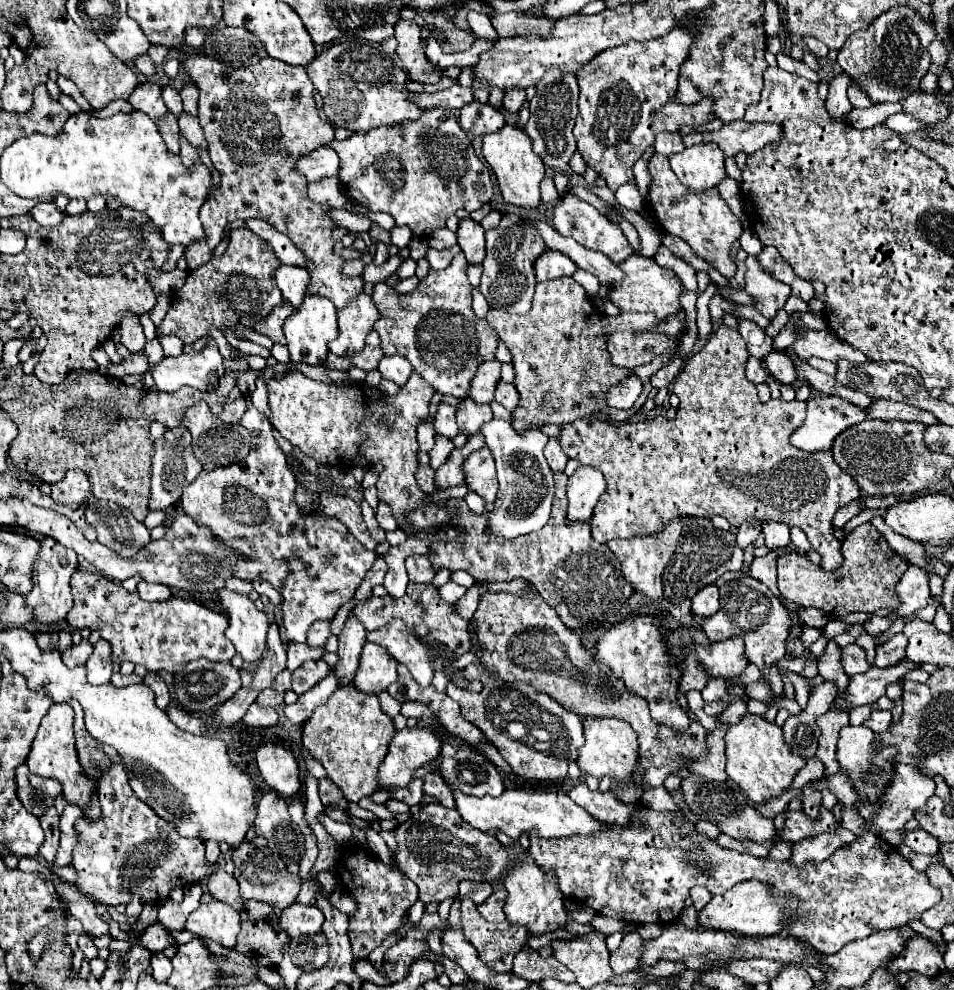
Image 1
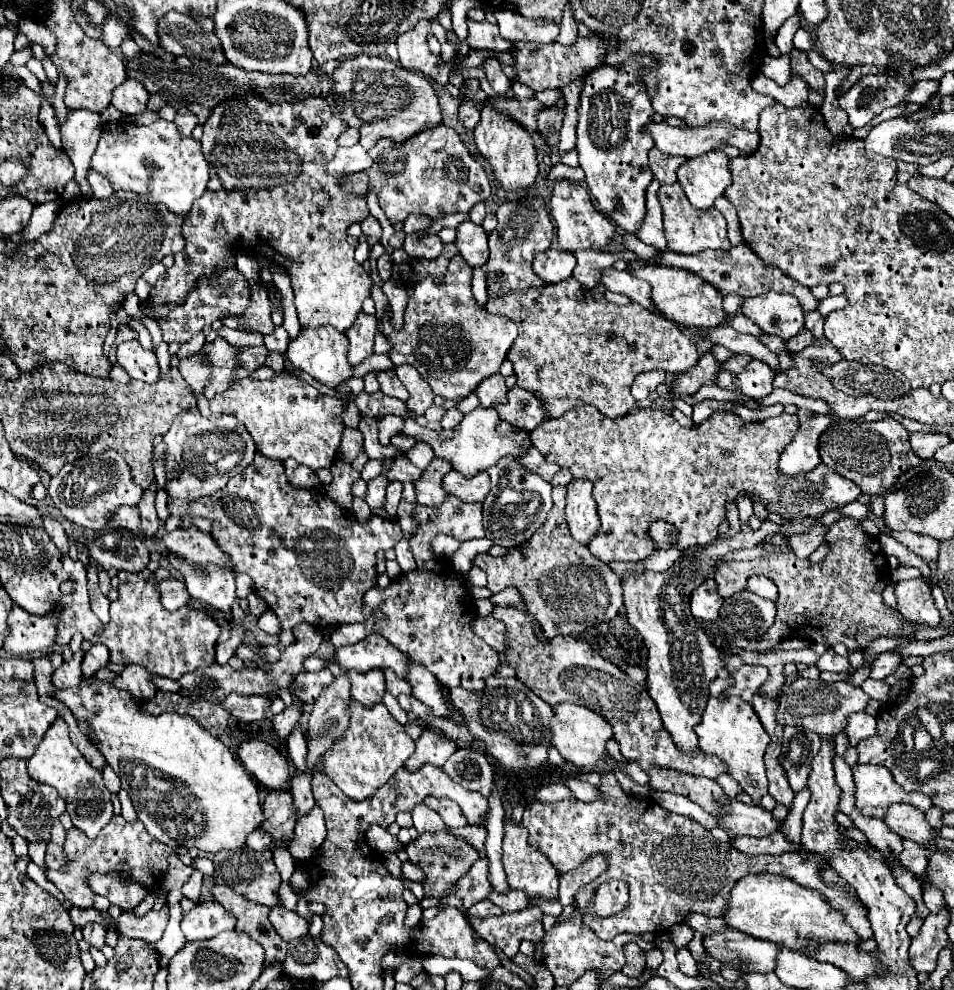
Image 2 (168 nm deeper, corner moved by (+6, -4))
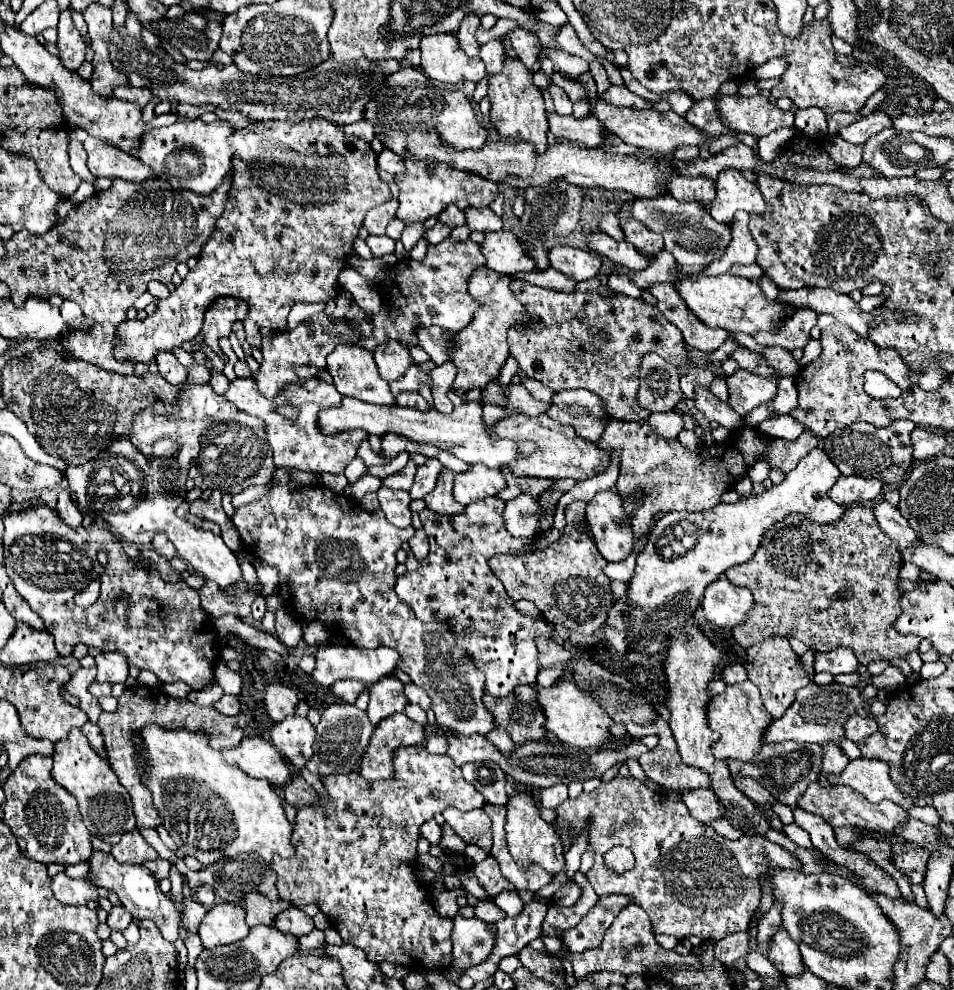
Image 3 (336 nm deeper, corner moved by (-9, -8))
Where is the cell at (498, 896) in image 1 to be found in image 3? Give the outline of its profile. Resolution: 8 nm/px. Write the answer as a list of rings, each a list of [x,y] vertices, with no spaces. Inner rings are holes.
[[[476,903],[474,915],[480,917],[482,921],[488,921],[488,923],[496,923],[496,921],[504,919],[504,911],[500,911],[494,903]]]

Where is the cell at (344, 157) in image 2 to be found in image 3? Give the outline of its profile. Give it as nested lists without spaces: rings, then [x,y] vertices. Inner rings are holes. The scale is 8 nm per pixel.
[[[384,149],[380,155],[378,155],[378,167],[386,173],[404,173],[404,159],[396,153],[392,153],[390,149]]]

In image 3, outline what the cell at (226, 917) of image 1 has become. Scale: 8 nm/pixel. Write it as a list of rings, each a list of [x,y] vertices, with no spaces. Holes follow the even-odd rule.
[[[232,903],[214,905],[200,923],[200,939],[206,949],[216,945],[230,945],[242,941],[248,933],[248,925],[244,921],[244,909]]]

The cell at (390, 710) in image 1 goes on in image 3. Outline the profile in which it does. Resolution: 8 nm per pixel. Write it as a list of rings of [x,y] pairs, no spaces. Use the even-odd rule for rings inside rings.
[[[408,705],[406,707],[406,711],[404,711],[410,719],[414,719],[416,723],[420,723],[420,725],[426,725],[426,711],[422,709],[422,707],[418,707],[418,705]]]

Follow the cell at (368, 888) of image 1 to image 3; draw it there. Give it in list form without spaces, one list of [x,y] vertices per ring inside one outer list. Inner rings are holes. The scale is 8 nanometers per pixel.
[[[422,745],[396,749],[392,763],[394,777],[384,781],[368,781],[360,771],[320,777],[328,801],[318,795],[318,805],[298,809],[292,833],[296,857],[284,861],[276,857],[272,869],[278,873],[278,891],[282,899],[292,901],[294,907],[316,903],[330,925],[342,935],[344,943],[364,949],[370,961],[390,961],[418,971],[444,971],[452,965],[450,931],[453,919],[442,919],[436,913],[430,889],[416,877],[420,825],[448,807],[466,811],[480,809],[484,797],[462,777],[460,767],[456,767],[448,755],[432,755]]]

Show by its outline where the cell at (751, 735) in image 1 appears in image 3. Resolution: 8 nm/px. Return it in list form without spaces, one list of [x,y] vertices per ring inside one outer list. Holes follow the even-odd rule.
[[[742,681],[736,685],[728,685],[724,693],[712,695],[710,703],[706,705],[706,717],[708,717],[708,727],[720,735],[718,741],[712,743],[712,753],[716,759],[740,759],[740,761],[752,761],[752,757],[760,751],[760,733],[772,723],[770,713],[766,713],[760,691],[754,683]]]

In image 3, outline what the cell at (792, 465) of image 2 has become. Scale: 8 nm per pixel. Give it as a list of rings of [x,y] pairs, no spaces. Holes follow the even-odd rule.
[[[814,449],[792,469],[782,483],[764,489],[762,495],[740,497],[736,503],[720,503],[712,509],[690,513],[666,513],[654,527],[648,545],[638,553],[634,579],[628,581],[630,625],[626,627],[626,645],[646,657],[664,653],[674,629],[680,629],[700,607],[704,589],[724,575],[726,569],[746,563],[754,557],[766,529],[788,513],[802,513],[812,521],[828,523],[840,519],[844,507],[828,497],[840,471],[822,449]]]

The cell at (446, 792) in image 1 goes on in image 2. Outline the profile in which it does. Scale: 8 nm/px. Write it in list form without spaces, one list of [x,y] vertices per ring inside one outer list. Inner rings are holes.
[[[425,797],[423,801],[427,807],[431,807],[433,811],[437,811],[443,819],[443,823],[451,829],[457,829],[457,827],[463,827],[467,825],[461,809],[457,803],[453,803],[451,799],[437,799],[437,797]]]

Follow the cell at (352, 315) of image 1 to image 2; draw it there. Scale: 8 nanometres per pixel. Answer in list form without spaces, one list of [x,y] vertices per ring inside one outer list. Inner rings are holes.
[[[359,313],[355,323],[345,331],[349,339],[349,349],[347,349],[347,361],[351,365],[361,363],[365,357],[373,353],[373,337],[377,333],[377,317]]]

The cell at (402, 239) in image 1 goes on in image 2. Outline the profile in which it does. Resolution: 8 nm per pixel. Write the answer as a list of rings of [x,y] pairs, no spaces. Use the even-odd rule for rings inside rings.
[[[407,217],[403,221],[403,233],[411,235],[411,233],[415,233],[419,229],[425,229],[427,225],[431,225],[431,221],[425,221],[425,217]]]

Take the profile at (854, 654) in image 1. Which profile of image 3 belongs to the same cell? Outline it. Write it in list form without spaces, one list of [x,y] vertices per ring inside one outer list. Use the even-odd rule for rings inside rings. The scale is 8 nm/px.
[[[836,647],[832,651],[816,653],[816,657],[814,657],[814,671],[816,673],[820,673],[820,671],[828,671],[832,675],[854,673],[856,667],[858,667],[858,661],[848,647]]]

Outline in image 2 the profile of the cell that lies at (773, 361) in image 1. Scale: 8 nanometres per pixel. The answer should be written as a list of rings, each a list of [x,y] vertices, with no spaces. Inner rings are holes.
[[[753,359],[743,373],[737,375],[737,389],[751,399],[761,399],[773,391],[775,373],[765,365],[765,361]]]

